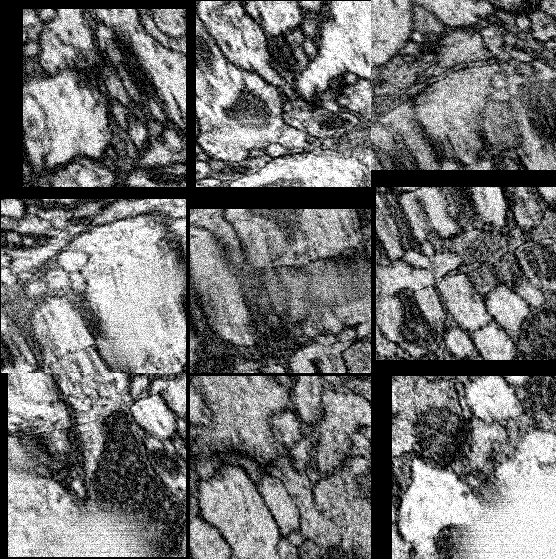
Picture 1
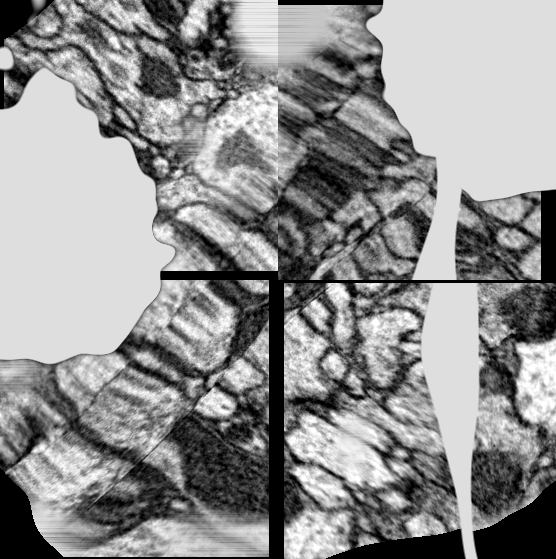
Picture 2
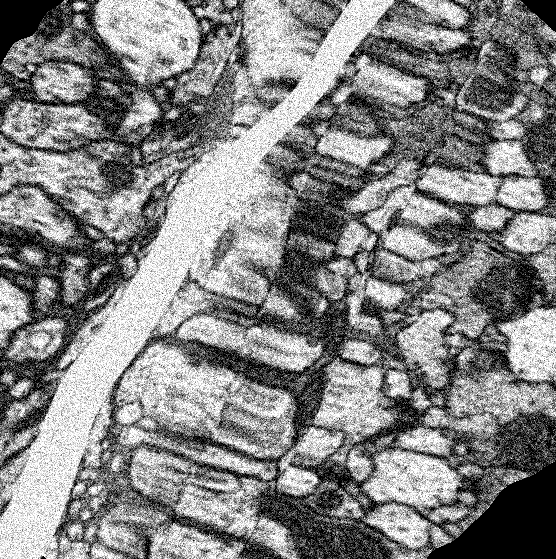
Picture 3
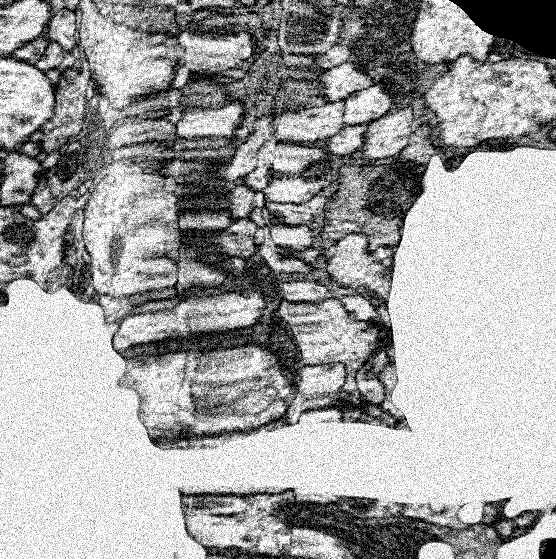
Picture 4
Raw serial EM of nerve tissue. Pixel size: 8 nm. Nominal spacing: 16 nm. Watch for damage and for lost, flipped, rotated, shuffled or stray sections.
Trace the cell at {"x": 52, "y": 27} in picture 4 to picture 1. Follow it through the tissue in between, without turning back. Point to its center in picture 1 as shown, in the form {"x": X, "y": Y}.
{"x": 465, "y": 45}

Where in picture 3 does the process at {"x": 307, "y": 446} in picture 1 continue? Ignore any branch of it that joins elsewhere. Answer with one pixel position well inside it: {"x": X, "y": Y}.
{"x": 419, "y": 403}

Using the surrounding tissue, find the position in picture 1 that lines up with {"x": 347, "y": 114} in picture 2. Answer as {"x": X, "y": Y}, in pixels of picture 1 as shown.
{"x": 412, "y": 199}

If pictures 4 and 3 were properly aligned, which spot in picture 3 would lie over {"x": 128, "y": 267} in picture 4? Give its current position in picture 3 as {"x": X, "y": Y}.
{"x": 227, "y": 267}

